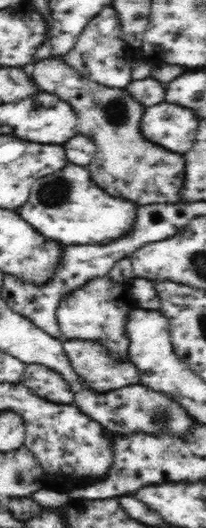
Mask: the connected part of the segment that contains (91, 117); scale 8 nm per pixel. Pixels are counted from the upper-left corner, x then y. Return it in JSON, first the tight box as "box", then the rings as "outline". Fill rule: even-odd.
{"box":[30,55,184,206],"outline":[[[54,55],[48,59],[42,58],[42,61],[34,62],[30,67],[33,82],[42,91],[58,95],[72,105],[78,115],[80,133],[92,137],[98,151],[104,151],[98,153],[98,157],[94,157],[86,169],[106,193],[112,197],[124,197],[138,206],[182,201],[180,189],[184,159],[182,155],[152,145],[142,137],[140,119],[144,107],[136,99],[132,99],[124,89],[108,89],[105,85],[89,80],[66,62],[54,58]]]}

